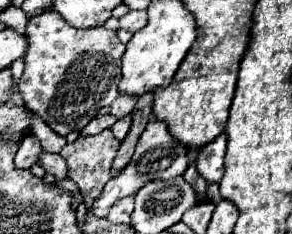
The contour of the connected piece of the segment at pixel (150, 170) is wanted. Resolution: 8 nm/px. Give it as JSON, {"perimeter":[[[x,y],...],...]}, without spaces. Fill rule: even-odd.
{"perimeter":[[[149,122],[147,128],[145,128],[145,132],[141,134],[141,138],[137,142],[137,148],[135,148],[135,154],[133,154],[131,162],[119,172],[119,176],[113,176],[107,182],[107,186],[103,188],[103,192],[99,194],[99,198],[95,200],[95,204],[93,204],[95,216],[107,216],[109,210],[111,210],[111,206],[117,200],[121,200],[125,196],[137,194],[137,190],[141,186],[145,186],[147,182],[175,178],[175,176],[183,174],[185,168],[187,168],[187,150],[185,150],[185,146],[171,138],[171,134],[167,132],[165,122]]]}

